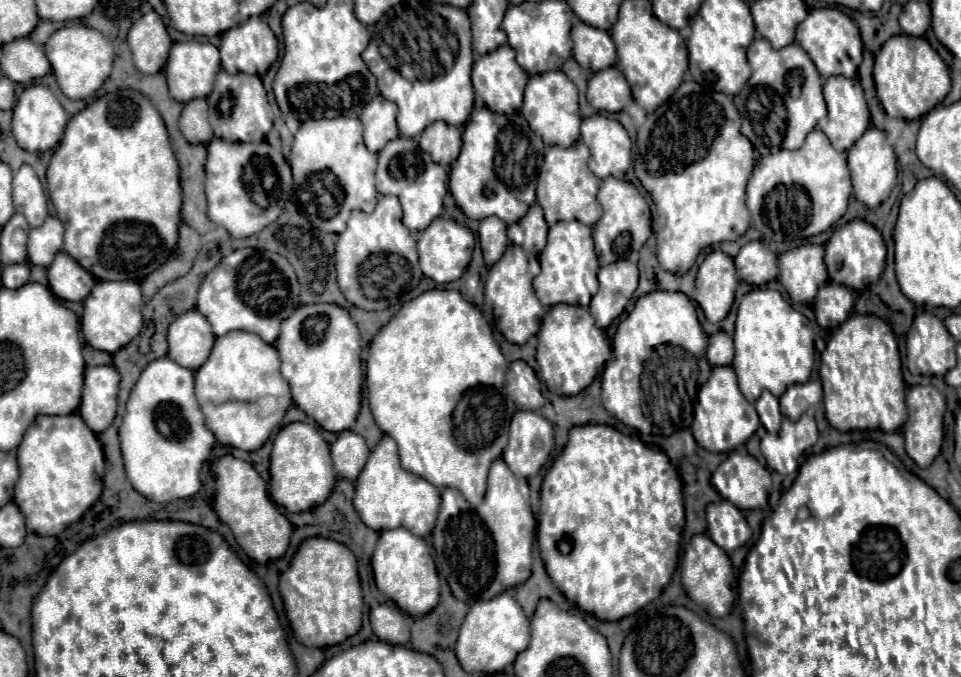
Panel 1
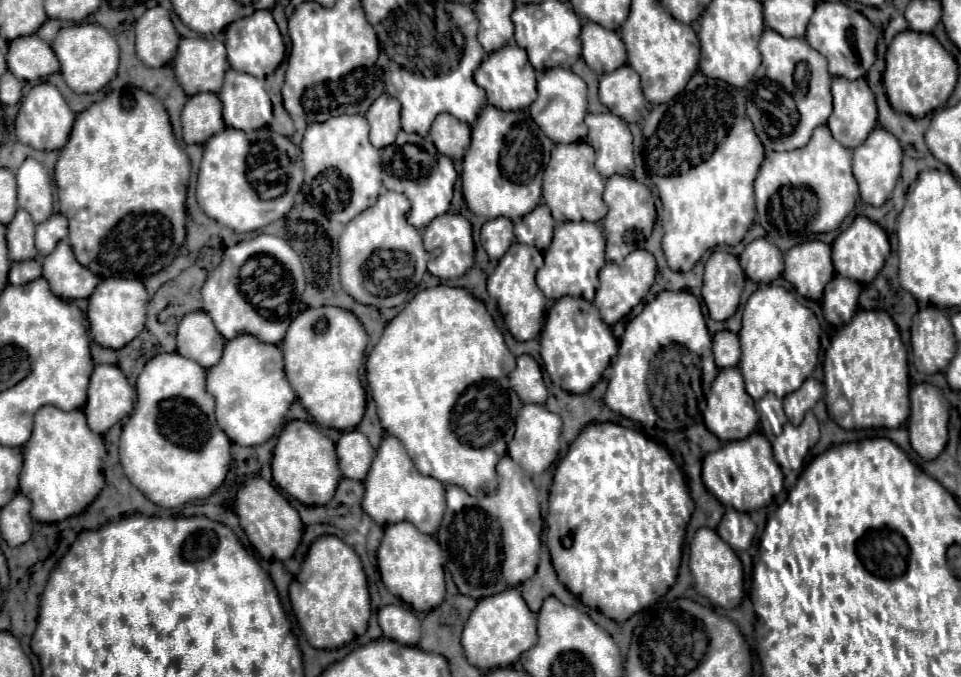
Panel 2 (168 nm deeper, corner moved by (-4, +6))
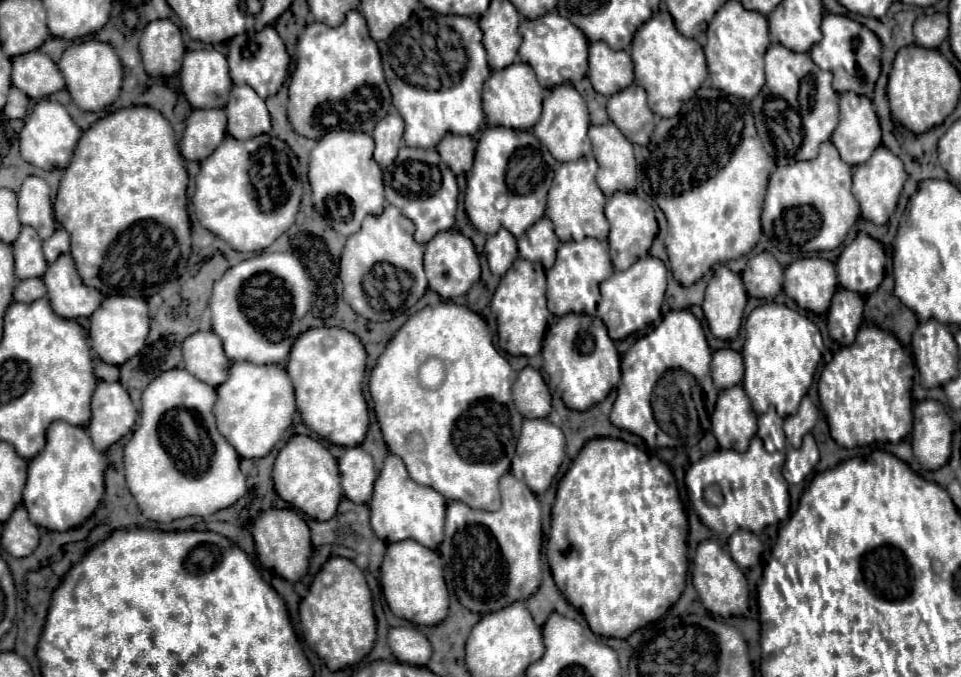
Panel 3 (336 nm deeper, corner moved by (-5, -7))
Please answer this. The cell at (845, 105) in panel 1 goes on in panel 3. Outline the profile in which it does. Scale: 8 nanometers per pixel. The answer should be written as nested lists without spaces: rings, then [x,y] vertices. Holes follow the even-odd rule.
[[[855,93],[839,97],[839,125],[831,135],[831,143],[849,165],[865,163],[881,145],[881,129],[869,97]]]

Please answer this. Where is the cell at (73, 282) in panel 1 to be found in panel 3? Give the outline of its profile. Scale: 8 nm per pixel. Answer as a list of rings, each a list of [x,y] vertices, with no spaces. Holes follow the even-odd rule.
[[[69,253],[61,255],[55,263],[49,265],[43,281],[47,283],[47,297],[53,311],[65,319],[89,317],[103,299],[95,287],[87,287],[79,279],[73,257]]]

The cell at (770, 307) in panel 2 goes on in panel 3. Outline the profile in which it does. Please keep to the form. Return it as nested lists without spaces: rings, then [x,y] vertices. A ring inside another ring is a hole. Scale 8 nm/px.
[[[765,303],[749,315],[745,323],[745,345],[741,355],[745,359],[745,379],[743,389],[757,415],[767,413],[769,405],[777,409],[779,417],[795,415],[803,395],[813,383],[813,375],[822,361],[825,349],[823,338],[817,326],[779,303]]]

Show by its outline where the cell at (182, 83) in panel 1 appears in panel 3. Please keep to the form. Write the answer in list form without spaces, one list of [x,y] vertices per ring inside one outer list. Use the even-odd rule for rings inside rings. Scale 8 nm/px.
[[[215,49],[187,51],[183,57],[183,67],[179,71],[179,79],[185,99],[195,109],[225,107],[227,89],[231,91],[233,87],[227,59]]]

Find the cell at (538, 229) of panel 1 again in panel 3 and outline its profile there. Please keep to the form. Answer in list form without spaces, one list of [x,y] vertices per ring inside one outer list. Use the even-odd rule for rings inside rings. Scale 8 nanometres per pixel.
[[[543,217],[519,237],[519,257],[541,263],[543,269],[549,269],[555,263],[555,251],[559,243],[561,241],[553,231],[553,223]]]

